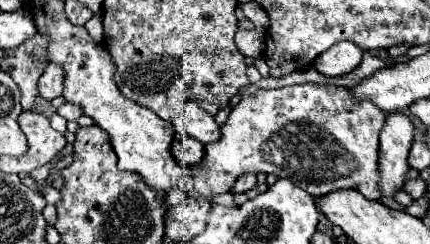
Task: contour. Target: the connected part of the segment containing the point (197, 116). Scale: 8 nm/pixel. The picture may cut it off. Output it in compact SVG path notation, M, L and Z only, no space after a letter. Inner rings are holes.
M195 102L185 104L181 114L173 120L173 126L175 126L175 140L189 136L203 144L209 144L219 140L221 136L221 130L215 118L203 108L199 108Z

